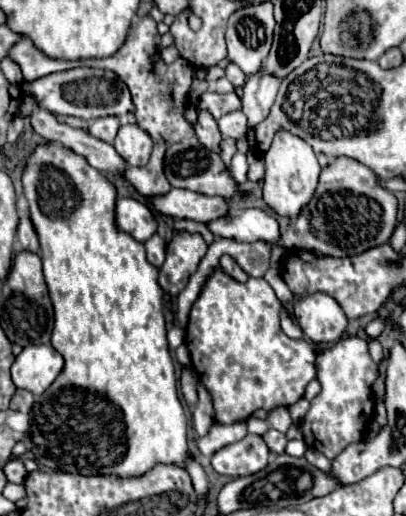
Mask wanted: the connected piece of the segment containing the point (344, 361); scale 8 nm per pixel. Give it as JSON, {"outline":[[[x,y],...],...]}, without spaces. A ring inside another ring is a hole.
{"outline":[[[347,337],[337,341],[335,345],[331,345],[329,349],[321,351],[317,357],[317,379],[321,383],[321,393],[311,401],[311,407],[301,423],[301,431],[305,437],[307,447],[321,451],[327,459],[335,459],[347,445],[357,443],[363,439],[365,427],[367,423],[373,419],[373,407],[375,407],[375,399],[373,399],[373,383],[377,381],[379,375],[379,367],[377,363],[371,359],[369,355],[369,347],[367,341],[361,337]]]}

